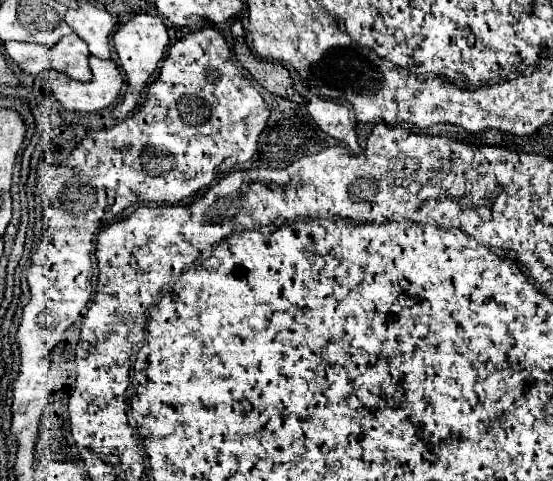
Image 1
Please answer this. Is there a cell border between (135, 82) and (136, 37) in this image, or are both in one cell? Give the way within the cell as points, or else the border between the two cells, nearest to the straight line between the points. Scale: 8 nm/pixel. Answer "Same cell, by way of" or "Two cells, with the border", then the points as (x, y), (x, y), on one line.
Same cell, by way of (136, 77), (133, 52)

